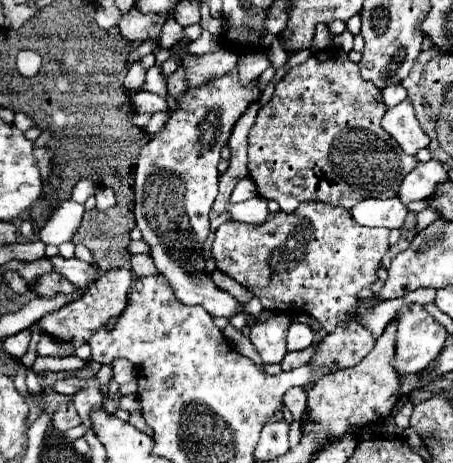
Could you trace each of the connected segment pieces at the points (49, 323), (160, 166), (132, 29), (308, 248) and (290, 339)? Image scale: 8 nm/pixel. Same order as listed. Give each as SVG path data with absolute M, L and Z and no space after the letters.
M113 268L105 274L101 274L101 278L97 282L93 282L83 298L79 300L73 300L69 304L65 304L63 308L59 308L57 312L51 312L51 314L45 314L37 324L43 332L55 336L55 338L61 338L61 340L69 340L73 342L75 346L81 346L89 340L89 336L93 336L97 332L97 328L101 328L103 324L107 324L111 318L119 316L119 312L123 310L123 300L119 300L119 296L125 296L133 284L133 278L135 274L127 268Z
M237 70L223 78L209 82L207 86L193 88L187 96L181 96L177 100L181 110L173 112L165 128L151 136L149 144L139 154L137 172L135 172L137 176L135 180L135 222L143 234L143 240L151 248L149 256L153 258L155 268L159 270L161 276L167 278L175 296L183 304L203 306L211 316L225 316L225 318L239 314L239 308L243 304L239 304L229 292L223 292L221 288L217 288L211 274L205 272L203 242L209 236L209 212L217 196L217 182L219 182L217 164L221 160L221 148L227 144L235 120L239 120L239 116L251 104L251 100L259 98L257 82L249 86L235 86L235 74Z
M131 8L127 14L123 14L117 26L121 30L121 36L127 40L157 40L163 24L163 14L141 14L137 8Z
M301 202L301 204L297 206L297 210L291 212L291 214L285 214L283 210L271 212L261 226L257 226L257 224L247 224L247 222L235 222L235 220L223 222L223 224L217 228L217 232L215 232L215 242L213 242L211 254L213 254L213 258L217 260L217 268L219 268L219 270L223 270L223 272L229 274L231 278L235 278L235 280L241 282L243 286L247 286L257 298L261 298L261 304L263 304L265 310L283 310L283 306L287 306L287 304L299 306L299 308L305 310L307 314L315 316L315 318L321 322L321 326L331 334L331 332L335 332L337 326L341 326L341 324L345 326L345 324L351 322L351 310L355 308L355 304L357 304L357 300L359 300L357 294L359 294L359 290L369 288L369 286L377 280L377 274L375 274L375 272L377 272L377 268L381 266L381 258L385 256L387 250L389 250L389 230L387 230L387 228L365 228L365 226L359 226L359 224L353 220L351 212L349 212L347 208L343 208L343 206L333 206L333 204L325 204L325 202Z
M293 322L287 334L287 350L305 350L313 344L313 330L307 324Z

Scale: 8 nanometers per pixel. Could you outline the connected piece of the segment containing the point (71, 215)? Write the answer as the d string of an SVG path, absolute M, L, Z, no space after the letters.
M53 200L49 220L40 230L40 240L46 245L59 246L71 242L81 226L85 208L73 200Z

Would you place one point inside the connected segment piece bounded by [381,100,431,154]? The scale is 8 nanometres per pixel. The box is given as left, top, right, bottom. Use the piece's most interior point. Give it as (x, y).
(400, 122)

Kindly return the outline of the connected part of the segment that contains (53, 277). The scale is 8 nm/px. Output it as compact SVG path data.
M45 274L39 278L39 282L35 284L35 292L33 296L43 296L43 298L51 298L53 294L63 294L69 296L73 290L79 290L75 284L71 284L69 280L63 280L59 274Z

